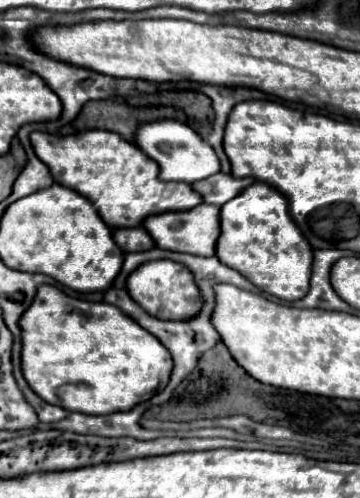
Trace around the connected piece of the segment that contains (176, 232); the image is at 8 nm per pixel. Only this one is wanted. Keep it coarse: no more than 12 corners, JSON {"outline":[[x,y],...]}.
{"outline":[[220,209],[150,217],[160,249],[214,257]]}

